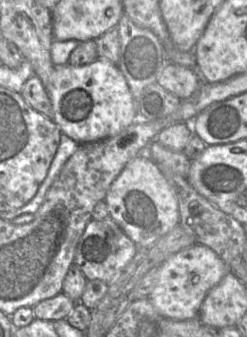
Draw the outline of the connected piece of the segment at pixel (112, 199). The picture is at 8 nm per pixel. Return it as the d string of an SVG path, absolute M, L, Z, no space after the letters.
M149 153L131 159L111 184L105 202L110 217L140 248L151 248L162 236L180 223L178 201L174 189Z

